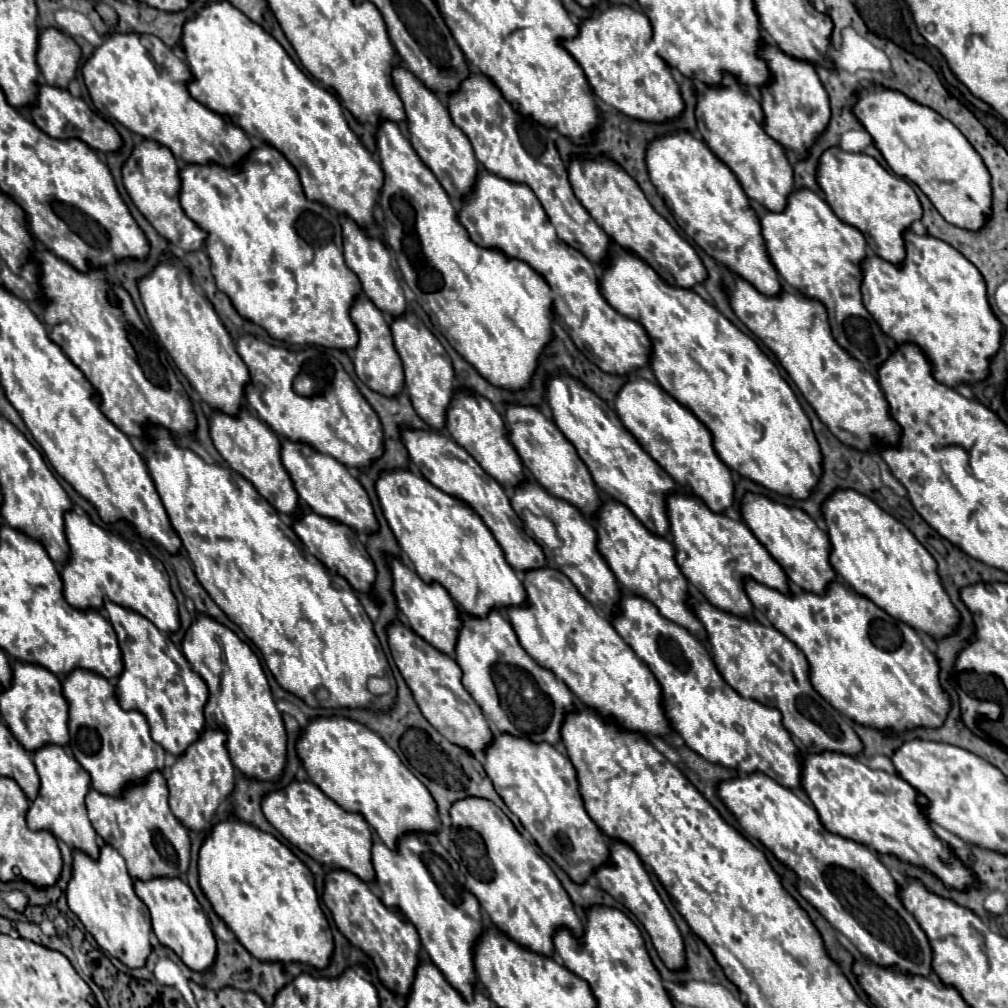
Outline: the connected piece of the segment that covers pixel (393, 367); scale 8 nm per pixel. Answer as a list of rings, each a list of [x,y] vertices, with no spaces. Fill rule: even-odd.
[[[358,297],[354,307],[352,307],[352,321],[360,331],[360,341],[358,347],[354,349],[354,367],[356,375],[360,381],[364,381],[372,391],[394,397],[398,391],[404,389],[404,373],[402,373],[402,361],[400,355],[396,353],[392,333],[390,333],[390,323],[386,321],[384,313],[366,297]]]

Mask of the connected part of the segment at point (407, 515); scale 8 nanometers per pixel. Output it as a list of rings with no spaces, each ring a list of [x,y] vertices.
[[[410,471],[382,473],[376,481],[376,493],[386,521],[402,551],[414,563],[416,573],[426,583],[444,585],[462,611],[482,619],[492,609],[518,607],[518,603],[526,603],[522,579],[506,563],[492,531],[462,501],[446,495],[424,477]]]

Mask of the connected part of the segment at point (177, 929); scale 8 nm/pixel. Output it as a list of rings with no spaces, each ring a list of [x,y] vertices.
[[[150,879],[150,881],[136,881],[134,883],[138,897],[146,903],[150,917],[152,917],[152,929],[158,937],[158,941],[172,949],[182,963],[192,971],[206,971],[210,963],[214,963],[214,951],[216,951],[216,939],[208,925],[208,919],[202,911],[202,905],[194,897],[192,889],[182,879]]]

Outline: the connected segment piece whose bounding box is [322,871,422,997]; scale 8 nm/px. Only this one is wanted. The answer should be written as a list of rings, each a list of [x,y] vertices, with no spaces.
[[[330,871],[326,877],[324,889],[324,905],[330,909],[336,927],[340,933],[358,949],[362,949],[374,963],[382,985],[394,995],[408,995],[414,983],[414,969],[420,963],[420,937],[414,925],[406,923],[406,919],[388,909],[372,889],[360,881],[356,875],[348,871]]]

